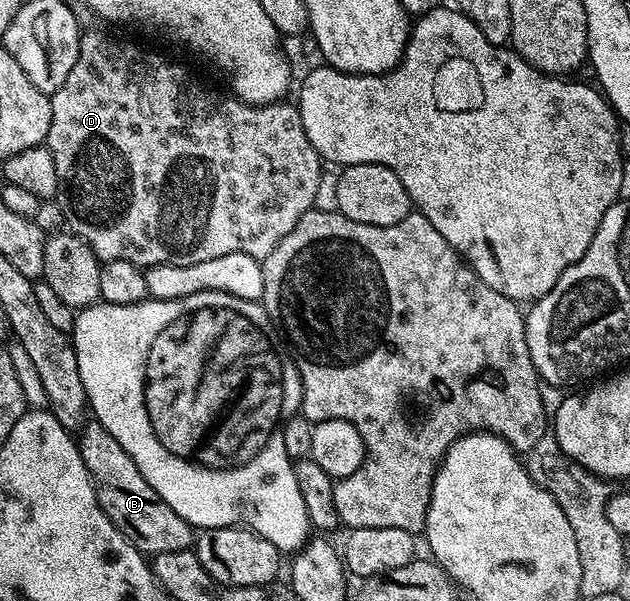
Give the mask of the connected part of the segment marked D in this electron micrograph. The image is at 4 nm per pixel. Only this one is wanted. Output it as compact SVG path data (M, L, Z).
M84 30L80 34L79 52L73 70L69 72L69 77L65 77L65 85L49 97L51 124L45 146L53 153L53 161L57 161L66 226L80 235L103 263L133 261L138 267L146 269L153 265L197 265L197 261L213 261L213 257L225 257L225 253L249 253L249 257L260 261L269 257L269 253L277 249L281 237L285 237L285 233L289 233L293 225L297 225L297 221L314 208L317 185L324 170L317 149L313 149L305 133L305 125L301 125L298 106L294 102L280 101L255 107L236 99L234 94L222 95L206 87L201 80L194 79L189 68L155 51L146 51L127 39L118 39L107 31L99 30Z

